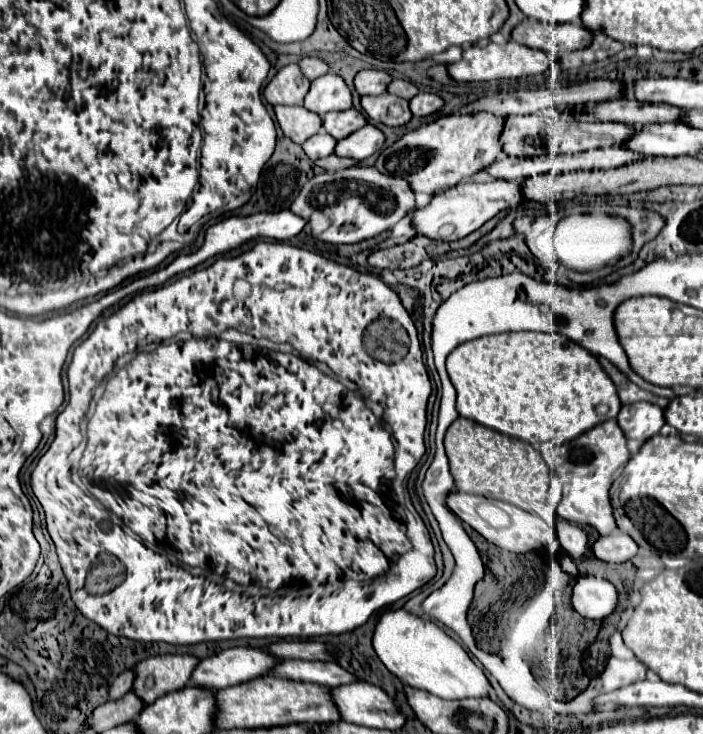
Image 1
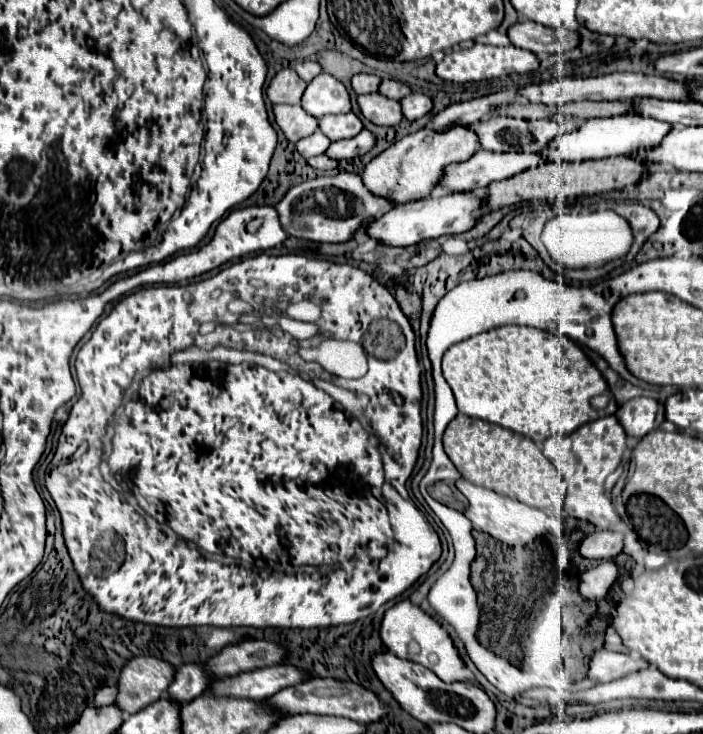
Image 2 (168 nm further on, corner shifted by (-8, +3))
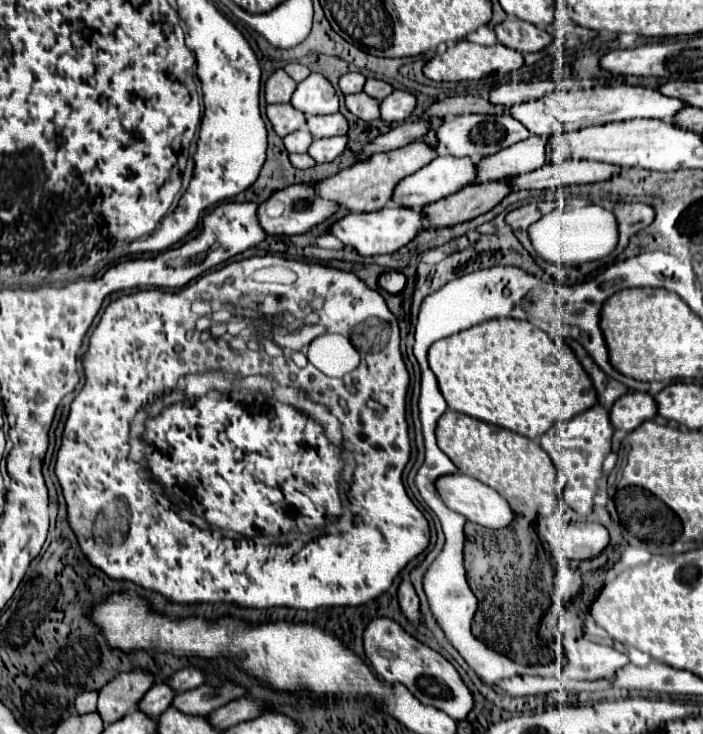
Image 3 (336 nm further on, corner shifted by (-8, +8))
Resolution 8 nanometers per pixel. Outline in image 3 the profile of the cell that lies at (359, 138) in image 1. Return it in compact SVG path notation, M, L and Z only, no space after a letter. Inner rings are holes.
M332 136L332 138L320 138L314 140L312 146L308 148L308 154L312 154L312 158L322 164L322 162L332 162L336 160L340 154L344 154L348 146L348 136Z

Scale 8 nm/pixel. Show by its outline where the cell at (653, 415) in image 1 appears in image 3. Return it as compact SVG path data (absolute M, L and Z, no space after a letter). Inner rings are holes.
M630 392L620 396L610 410L610 420L616 430L632 432L642 422L652 420L658 414L656 400L646 392Z

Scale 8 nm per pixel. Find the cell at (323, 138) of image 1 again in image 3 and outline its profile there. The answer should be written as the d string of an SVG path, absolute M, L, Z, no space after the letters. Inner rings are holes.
M300 128L298 132L292 132L284 138L284 146L288 152L306 152L312 144L312 134L308 128Z

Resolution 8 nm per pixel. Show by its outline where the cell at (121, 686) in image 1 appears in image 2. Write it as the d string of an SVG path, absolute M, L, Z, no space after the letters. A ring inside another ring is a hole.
M102 687L96 695L94 695L94 707L104 707L104 705L112 705L116 699L118 689L116 687Z

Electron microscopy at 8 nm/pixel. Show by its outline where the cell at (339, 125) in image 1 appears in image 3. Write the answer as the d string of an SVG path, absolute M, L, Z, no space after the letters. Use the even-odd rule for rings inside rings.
M340 112L328 116L308 116L308 128L314 138L338 136L348 134L348 120Z

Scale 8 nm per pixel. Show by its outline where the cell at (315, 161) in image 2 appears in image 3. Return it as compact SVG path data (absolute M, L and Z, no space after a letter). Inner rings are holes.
M306 152L304 154L290 154L290 162L296 168L314 168L316 166L316 160Z

